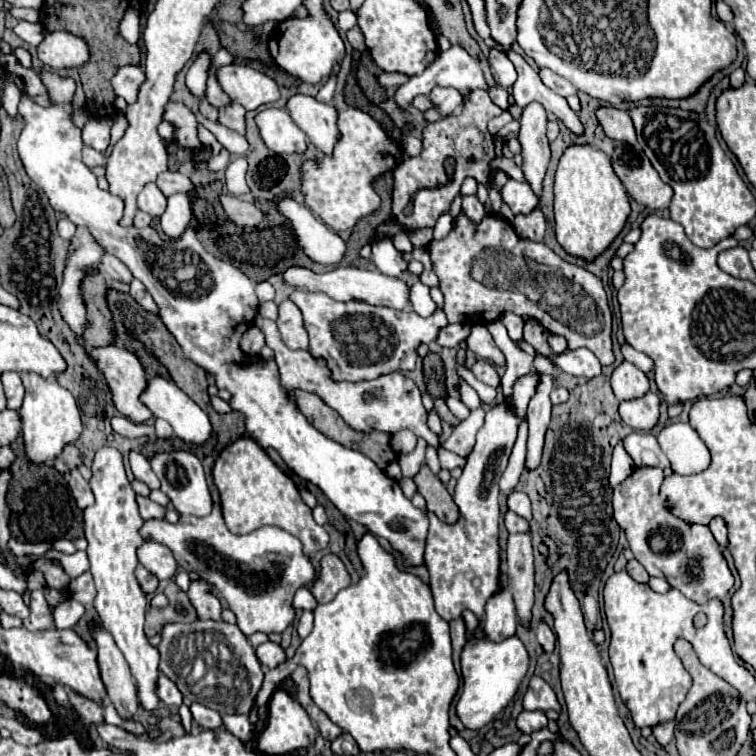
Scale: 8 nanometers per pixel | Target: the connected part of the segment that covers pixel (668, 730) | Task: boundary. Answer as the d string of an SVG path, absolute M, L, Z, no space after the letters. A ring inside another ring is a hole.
M665 722L665 724L659 724L653 728L653 734L655 738L659 740L661 746L667 746L669 740L673 738L673 722Z

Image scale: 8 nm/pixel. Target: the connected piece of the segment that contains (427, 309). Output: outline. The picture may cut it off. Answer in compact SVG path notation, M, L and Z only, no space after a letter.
M421 282L411 286L411 304L413 304L413 310L423 318L431 316L437 310L437 304L429 296L429 288Z

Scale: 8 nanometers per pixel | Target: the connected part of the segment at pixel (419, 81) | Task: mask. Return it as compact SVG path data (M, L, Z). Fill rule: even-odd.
M451 46L447 52L441 52L425 70L423 74L419 76L411 76L409 82L405 82L405 86L399 86L397 94L395 94L395 102L405 108L411 104L411 100L419 94L429 94L435 86L449 86L449 88L457 88L459 92L467 92L467 90L475 90L475 88L481 88L481 90L489 90L485 78L483 78L483 72L477 64L477 60L473 60L467 50L463 46Z

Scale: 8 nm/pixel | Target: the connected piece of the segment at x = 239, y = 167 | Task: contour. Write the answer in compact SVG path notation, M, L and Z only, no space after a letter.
M237 158L235 162L231 162L225 170L225 186L231 194L241 196L245 192L249 192L247 184L245 184L245 172L247 172L247 160L245 158Z

